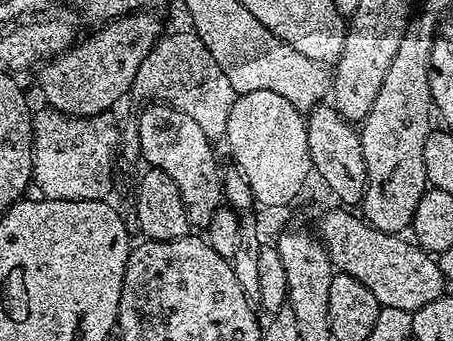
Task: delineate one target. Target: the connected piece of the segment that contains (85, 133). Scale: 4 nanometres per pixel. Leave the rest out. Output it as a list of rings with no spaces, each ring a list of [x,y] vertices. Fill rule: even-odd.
[[[44,108],[33,114],[33,177],[31,179],[34,187],[38,186],[40,193],[47,198],[58,198],[59,200],[101,200],[106,197],[105,193],[113,186],[113,145],[118,145],[119,132],[117,126],[109,119],[108,113],[92,114],[90,118],[74,118],[71,114],[63,114],[60,110]]]

